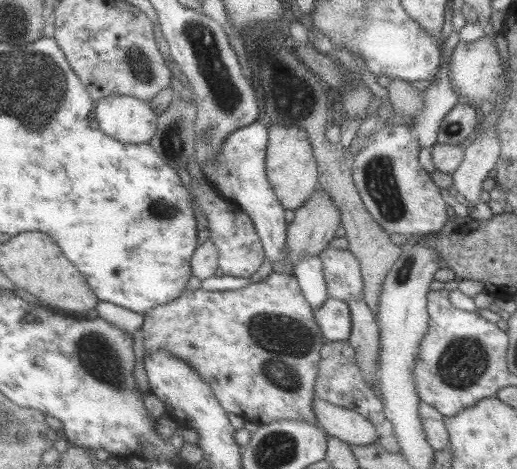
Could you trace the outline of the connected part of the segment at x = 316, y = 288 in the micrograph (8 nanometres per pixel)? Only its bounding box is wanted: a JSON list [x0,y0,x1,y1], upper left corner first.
[294,256,330,310]

